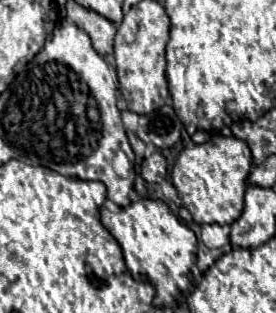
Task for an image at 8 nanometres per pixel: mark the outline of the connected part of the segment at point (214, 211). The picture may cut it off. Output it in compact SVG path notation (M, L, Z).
M213 135L209 141L195 147L185 147L181 151L171 169L171 183L175 185L183 207L199 225L231 225L241 215L243 193L247 187L247 175L251 171L251 165L253 159L245 141L237 137Z

